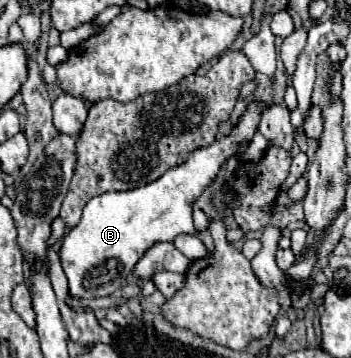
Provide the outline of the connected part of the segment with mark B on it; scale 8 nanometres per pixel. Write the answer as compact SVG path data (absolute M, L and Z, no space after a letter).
M251 99L245 113L239 117L229 135L215 139L207 147L193 149L187 161L171 167L157 181L151 181L137 189L103 193L93 197L85 205L79 225L75 225L65 235L61 245L61 265L69 279L69 295L89 299L113 295L117 289L121 289L123 265L127 279L135 263L155 243L173 241L177 235L183 233L197 233L191 219L193 201L197 201L199 195L213 183L229 157L237 155L241 147L249 147L259 127L259 117L263 115L263 109L267 109L263 101Z

